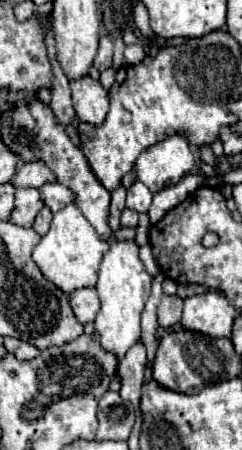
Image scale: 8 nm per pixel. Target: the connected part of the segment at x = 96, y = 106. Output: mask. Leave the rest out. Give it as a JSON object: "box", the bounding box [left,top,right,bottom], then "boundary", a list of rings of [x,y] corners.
{"box":[70,75,108,125],"boundary":[[[84,75],[70,81],[70,89],[78,119],[84,123],[100,125],[108,113],[108,91],[100,85],[100,81]]]}

